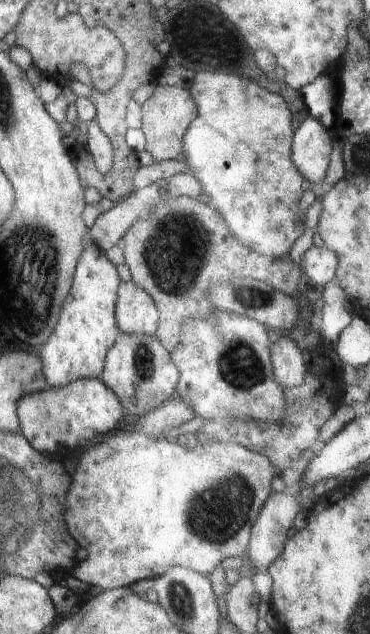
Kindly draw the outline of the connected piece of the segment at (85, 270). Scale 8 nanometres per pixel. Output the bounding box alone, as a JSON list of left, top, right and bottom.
[38,241,121,387]

